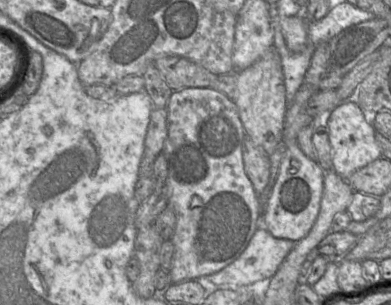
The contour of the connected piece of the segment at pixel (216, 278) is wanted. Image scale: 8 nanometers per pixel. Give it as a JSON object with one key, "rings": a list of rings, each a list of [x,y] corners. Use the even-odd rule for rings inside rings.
{"rings":[[[258,229],[236,260],[205,278],[216,285],[234,287],[271,279],[294,244],[293,241],[273,237],[266,229]]]}

